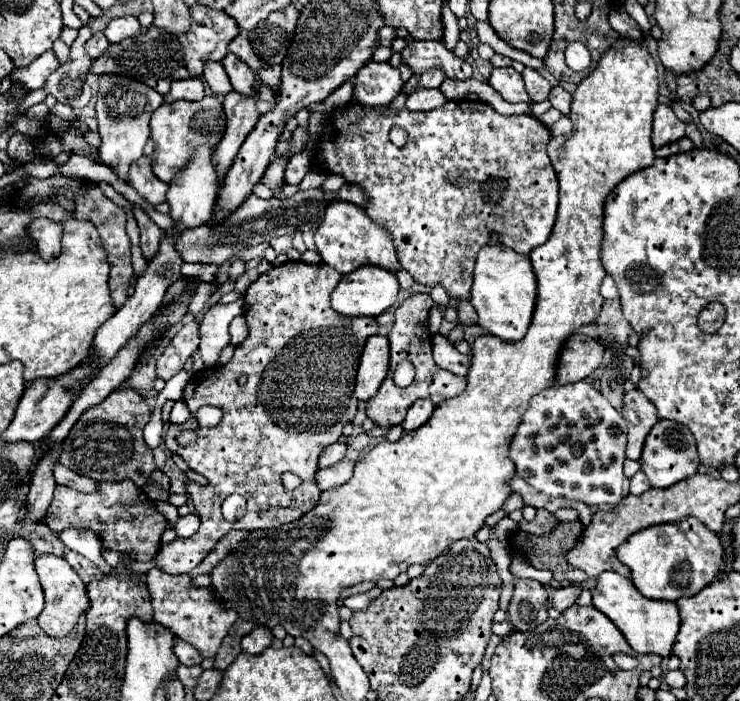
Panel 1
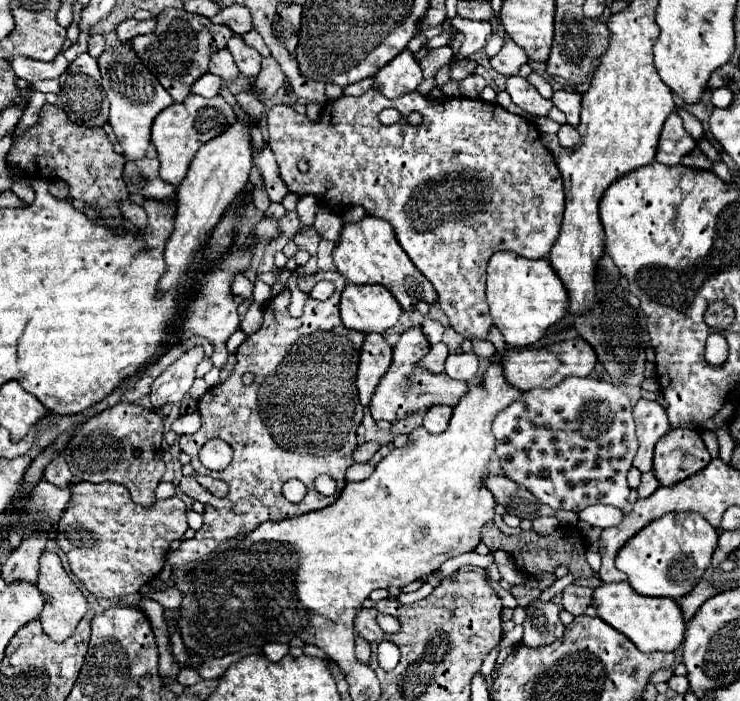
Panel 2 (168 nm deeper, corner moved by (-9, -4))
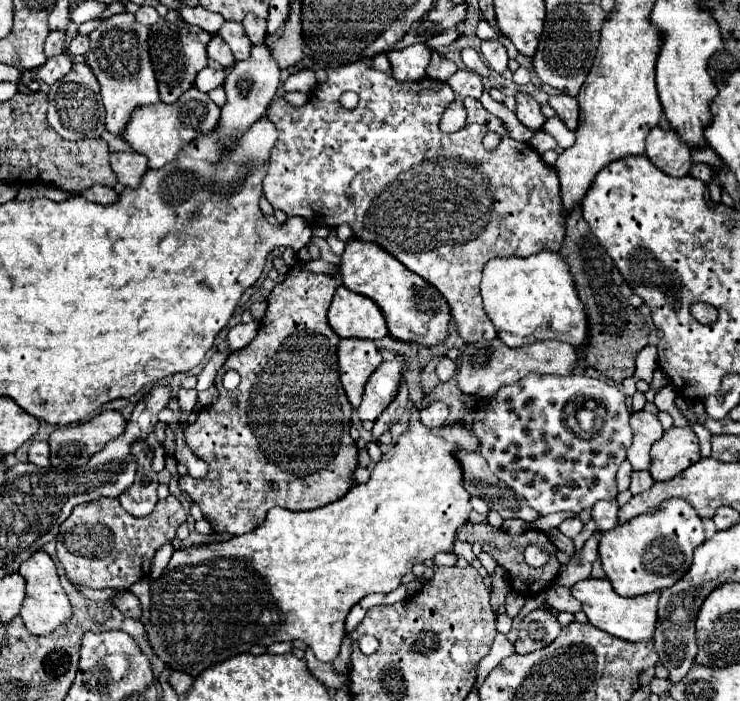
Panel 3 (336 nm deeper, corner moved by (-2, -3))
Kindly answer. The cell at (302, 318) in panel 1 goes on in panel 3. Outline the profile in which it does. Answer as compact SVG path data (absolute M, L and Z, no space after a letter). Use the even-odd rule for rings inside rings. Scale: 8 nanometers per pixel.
M298 267L290 269L288 277L268 295L268 309L254 341L234 351L216 373L218 401L202 407L196 423L184 429L186 445L196 457L208 463L208 473L206 479L184 475L178 479L178 487L200 505L214 533L250 533L262 525L272 507L290 511L318 509L340 499L354 485L352 471L358 465L358 447L350 437L352 405L340 383L336 355L340 337L328 325L328 307L340 283L338 277L334 279L324 273L308 273ZM228 369L236 369L242 377L240 387L234 391L222 385L222 375ZM270 479L278 483L276 491L268 487Z

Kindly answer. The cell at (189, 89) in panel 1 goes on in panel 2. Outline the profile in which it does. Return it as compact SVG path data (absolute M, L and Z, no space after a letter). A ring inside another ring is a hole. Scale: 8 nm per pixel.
M211 72L203 74L191 88L193 94L199 94L199 96L205 96L205 98L213 98L219 94L219 88L221 88L221 78L219 76L213 76Z

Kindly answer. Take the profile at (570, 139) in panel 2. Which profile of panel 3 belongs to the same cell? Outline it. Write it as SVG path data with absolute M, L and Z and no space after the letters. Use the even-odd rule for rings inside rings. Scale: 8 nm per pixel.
M540 131L536 137L532 137L532 139L530 139L530 145L534 145L534 149L540 151L540 153L544 153L544 151L548 151L548 149L560 151L556 139L554 139L552 135L548 135L546 131Z

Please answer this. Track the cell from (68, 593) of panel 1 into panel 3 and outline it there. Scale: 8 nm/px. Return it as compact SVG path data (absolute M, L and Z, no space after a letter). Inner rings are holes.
M36 551L20 565L20 573L26 579L26 599L24 599L22 609L20 609L20 617L24 619L26 629L32 635L48 635L48 633L56 631L58 627L66 625L66 621L72 615L72 605L70 605L68 595L64 593L64 589L60 585L56 565L50 559L50 555L44 551Z

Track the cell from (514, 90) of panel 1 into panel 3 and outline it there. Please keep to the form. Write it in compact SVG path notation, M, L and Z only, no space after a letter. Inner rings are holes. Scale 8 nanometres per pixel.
M516 93L516 103L518 103L518 109L516 109L516 117L530 129L540 129L542 123L546 121L546 117L542 115L540 111L540 105L528 95L528 93Z

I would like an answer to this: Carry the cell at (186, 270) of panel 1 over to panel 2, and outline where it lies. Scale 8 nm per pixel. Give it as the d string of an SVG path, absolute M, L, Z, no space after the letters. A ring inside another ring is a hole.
M239 274L239 276L233 280L233 294L243 296L243 298L247 298L247 300L253 300L253 284L251 284L243 274Z

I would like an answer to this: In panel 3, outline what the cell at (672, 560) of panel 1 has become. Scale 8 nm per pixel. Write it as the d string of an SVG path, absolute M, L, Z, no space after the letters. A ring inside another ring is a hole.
M682 499L662 503L656 511L638 515L626 525L604 531L600 537L598 555L614 591L622 597L636 597L672 587L686 575L692 563L692 553L704 543L702 519Z

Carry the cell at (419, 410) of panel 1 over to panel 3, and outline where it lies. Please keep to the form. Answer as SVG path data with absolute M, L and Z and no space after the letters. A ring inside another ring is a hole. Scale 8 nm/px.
M432 401L420 411L420 419L426 427L442 427L448 419L448 407L442 401Z

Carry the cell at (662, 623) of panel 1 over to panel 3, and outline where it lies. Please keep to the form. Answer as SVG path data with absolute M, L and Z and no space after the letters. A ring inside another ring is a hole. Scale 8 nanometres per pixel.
M584 579L572 587L572 595L582 603L582 611L588 615L590 623L614 637L636 643L652 639L656 631L658 593L640 595L640 597L620 597L608 579Z

